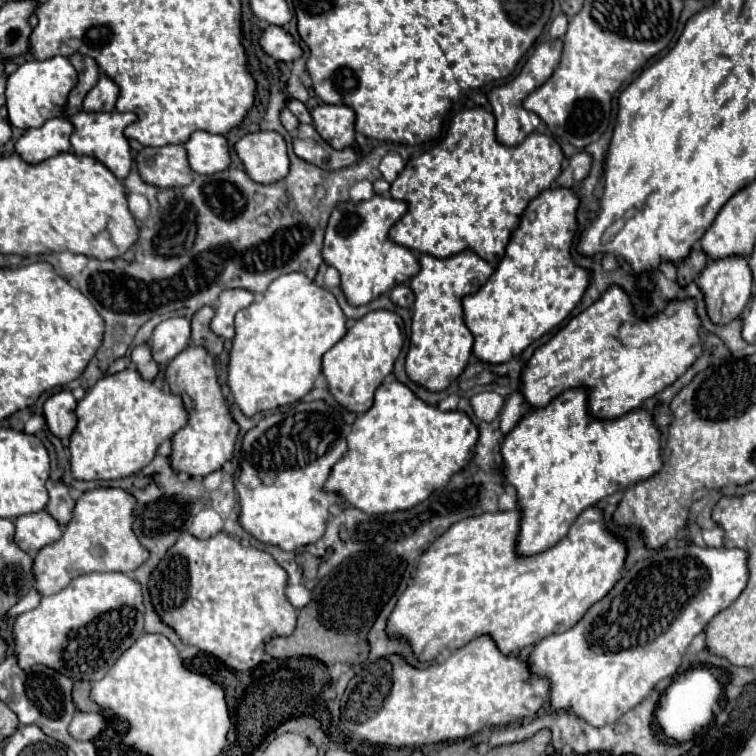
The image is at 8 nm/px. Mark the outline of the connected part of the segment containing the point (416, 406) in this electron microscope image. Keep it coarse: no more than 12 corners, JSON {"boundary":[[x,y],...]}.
{"boundary":[[391,378],[325,490],[413,508],[471,462],[479,430]]}

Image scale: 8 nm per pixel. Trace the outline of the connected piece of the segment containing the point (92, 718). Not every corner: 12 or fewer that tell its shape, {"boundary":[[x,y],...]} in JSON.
{"boundary":[[77,712],[69,732],[77,740],[97,738],[105,718],[93,712]]}

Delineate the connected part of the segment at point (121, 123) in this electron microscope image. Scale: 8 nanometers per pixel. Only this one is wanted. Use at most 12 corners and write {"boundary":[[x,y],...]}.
{"boundary":[[79,112],[73,152],[97,158],[117,180],[133,158],[123,136],[135,114]]}

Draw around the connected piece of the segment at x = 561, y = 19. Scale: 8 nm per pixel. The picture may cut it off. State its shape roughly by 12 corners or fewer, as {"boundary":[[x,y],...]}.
{"boundary":[[565,14],[553,18],[549,36],[559,38],[567,32]]}

